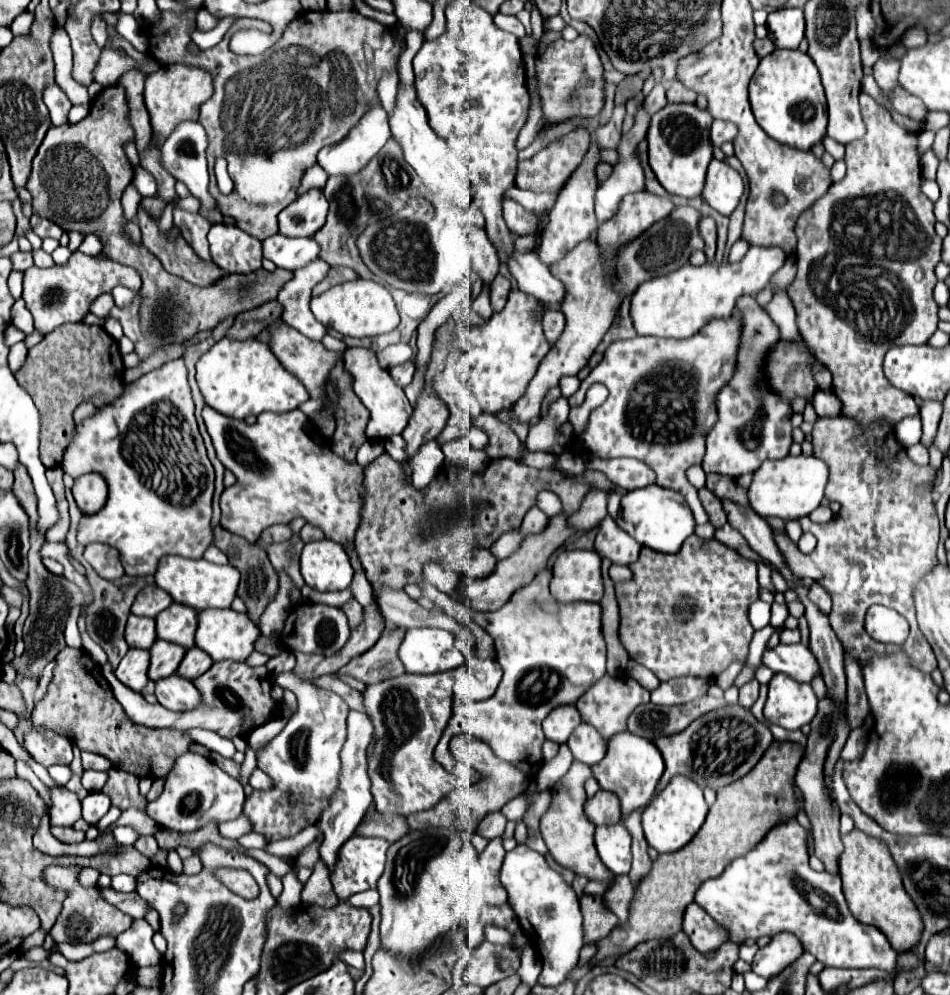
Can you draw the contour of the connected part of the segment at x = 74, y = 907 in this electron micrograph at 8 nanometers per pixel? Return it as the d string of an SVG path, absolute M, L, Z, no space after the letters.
M48 866L48 884L54 888L62 888L68 890L68 898L64 900L64 908L56 920L56 924L50 930L50 936L56 944L60 942L68 942L68 944L90 944L100 936L118 936L120 932L124 932L130 924L132 918L124 912L120 912L116 906L108 904L98 888L82 888L76 880L80 868L62 868L62 866Z

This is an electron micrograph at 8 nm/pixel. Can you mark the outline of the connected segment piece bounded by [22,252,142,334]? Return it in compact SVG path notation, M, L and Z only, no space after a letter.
M74 252L70 262L64 266L54 266L54 268L32 266L32 268L28 268L26 276L24 276L22 298L26 300L26 306L34 316L34 326L42 334L48 334L66 322L80 322L84 318L84 314L88 314L90 302L96 296L110 292L118 284L126 286L130 290L140 290L142 280L140 280L140 274L130 266L118 264L110 258L98 260L96 256Z

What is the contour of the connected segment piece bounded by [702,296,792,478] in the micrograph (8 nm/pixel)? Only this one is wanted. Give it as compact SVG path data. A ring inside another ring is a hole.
M740 296L736 308L740 310L740 316L744 320L738 364L732 380L728 382L728 386L724 386L724 390L720 390L716 398L718 424L706 438L706 456L702 462L704 472L716 472L730 478L756 472L766 458L786 458L792 444L790 402L768 390L762 372L768 348L780 340L778 326L770 320L762 306L756 304L752 296Z

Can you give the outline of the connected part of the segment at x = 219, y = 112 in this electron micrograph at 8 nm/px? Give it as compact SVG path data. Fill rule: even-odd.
M196 10L186 12L184 16L176 16L170 12L162 12L162 20L152 24L148 28L150 38L150 54L166 64L188 64L188 66L204 66L212 78L214 78L214 94L208 102L200 108L200 124L206 128L208 134L208 170L210 170L210 186L208 192L212 198L216 198L220 212L224 216L234 218L234 226L248 232L250 236L264 240L278 232L276 216L280 210L284 210L290 202L296 200L296 188L300 186L300 178L306 168L316 164L316 154L330 144L340 142L352 126L364 116L364 112L378 100L376 84L382 78L386 70L396 68L398 56L404 48L398 48L394 42L394 36L386 26L382 26L376 20L364 18L358 12L304 12L298 18L294 18L284 36L262 56L236 56L230 52L228 42L234 32L242 28L256 28L262 32L270 32L266 22L262 20L250 20L240 18L236 20L220 44L216 44L210 50L204 50L200 54L188 54L188 42L190 34L196 30ZM224 130L248 130L248 142L246 146L230 140L226 142ZM266 140L306 140L300 146L290 146L282 150L266 150ZM222 156L228 162L228 174L234 180L232 194L224 196L220 194L214 178L214 162Z

